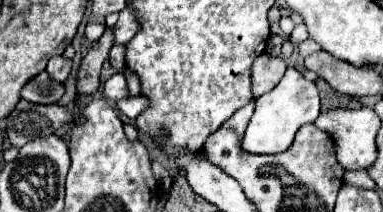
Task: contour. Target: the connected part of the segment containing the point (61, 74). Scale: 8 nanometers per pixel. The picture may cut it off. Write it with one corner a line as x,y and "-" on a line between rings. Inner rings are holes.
53,56
47,64
47,74
57,82
65,82
69,72
71,72
71,60
67,60
63,56

